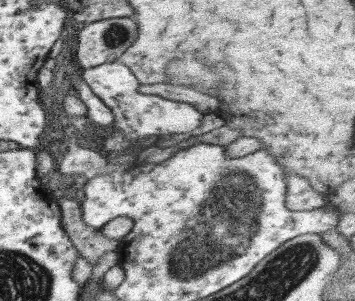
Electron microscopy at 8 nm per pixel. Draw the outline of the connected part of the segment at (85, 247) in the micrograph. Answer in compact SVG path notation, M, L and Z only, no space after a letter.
M60 198L54 201L61 210L61 223L72 244L82 257L94 266L96 260L108 251L117 251L120 241L108 239L100 230L88 227L82 219L81 203L78 200Z

